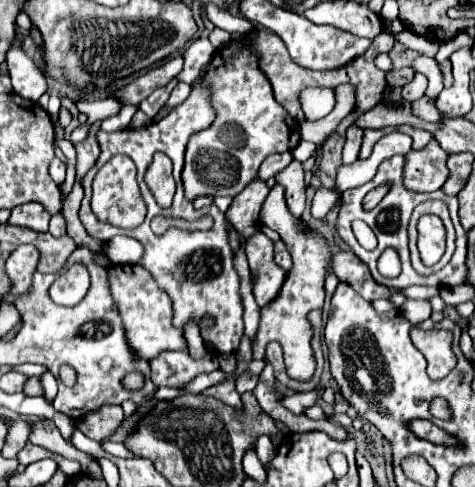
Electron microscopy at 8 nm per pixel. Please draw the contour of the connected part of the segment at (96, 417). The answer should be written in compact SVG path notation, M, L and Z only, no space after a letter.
M115 405L115 407L103 407L103 411L93 411L91 415L77 419L76 425L87 437L95 441L105 441L117 431L121 421L123 421L123 409Z

